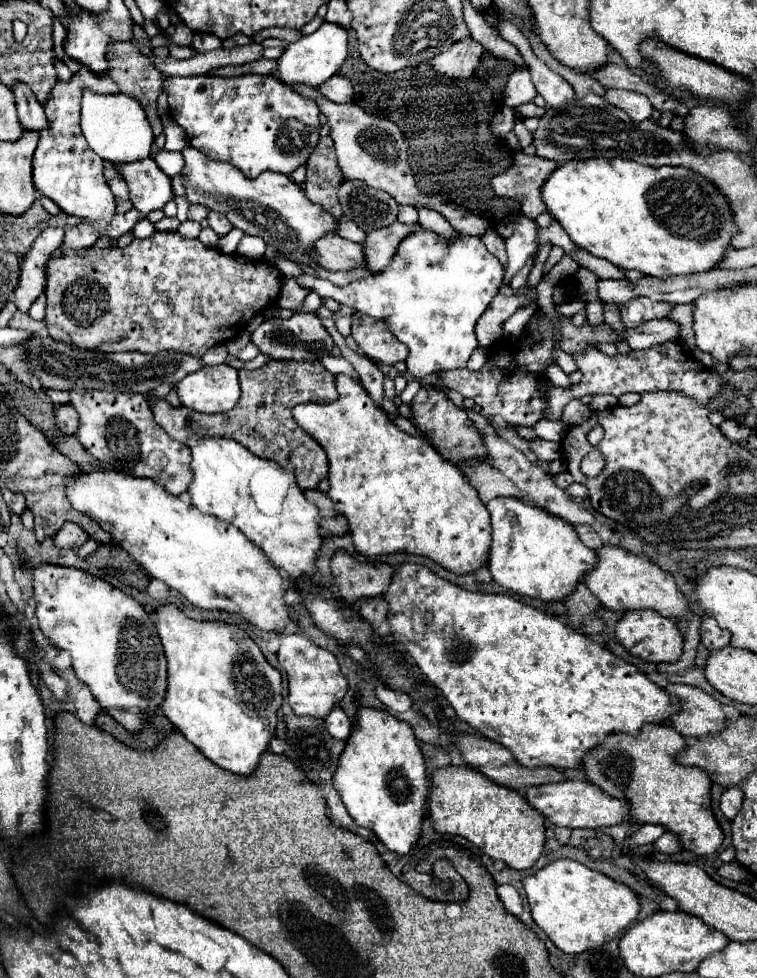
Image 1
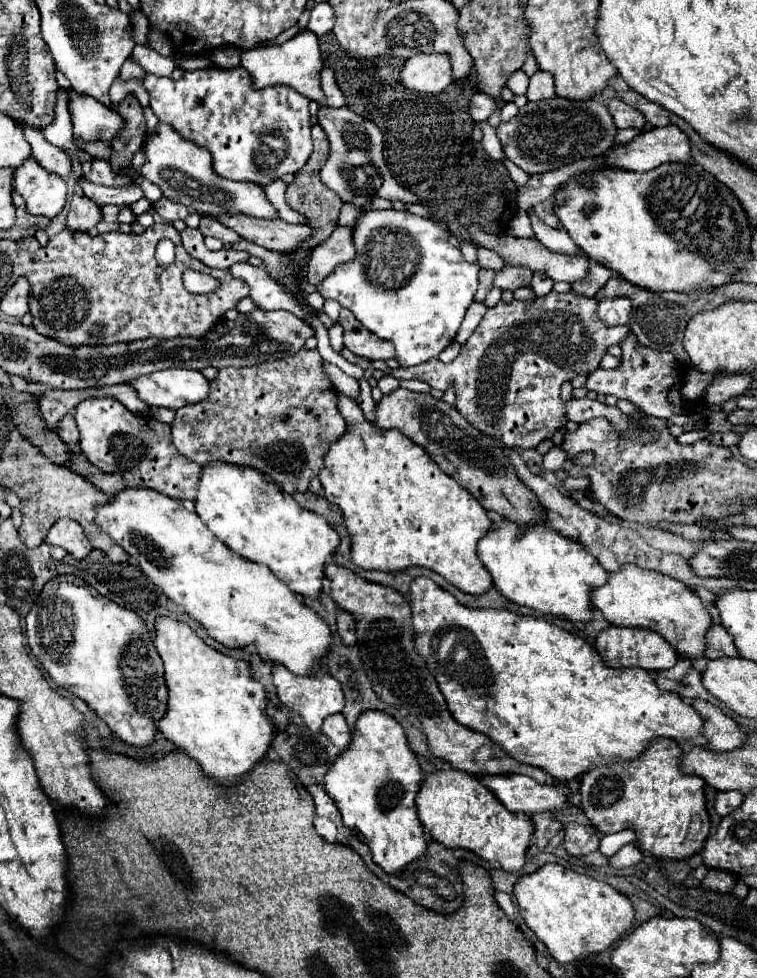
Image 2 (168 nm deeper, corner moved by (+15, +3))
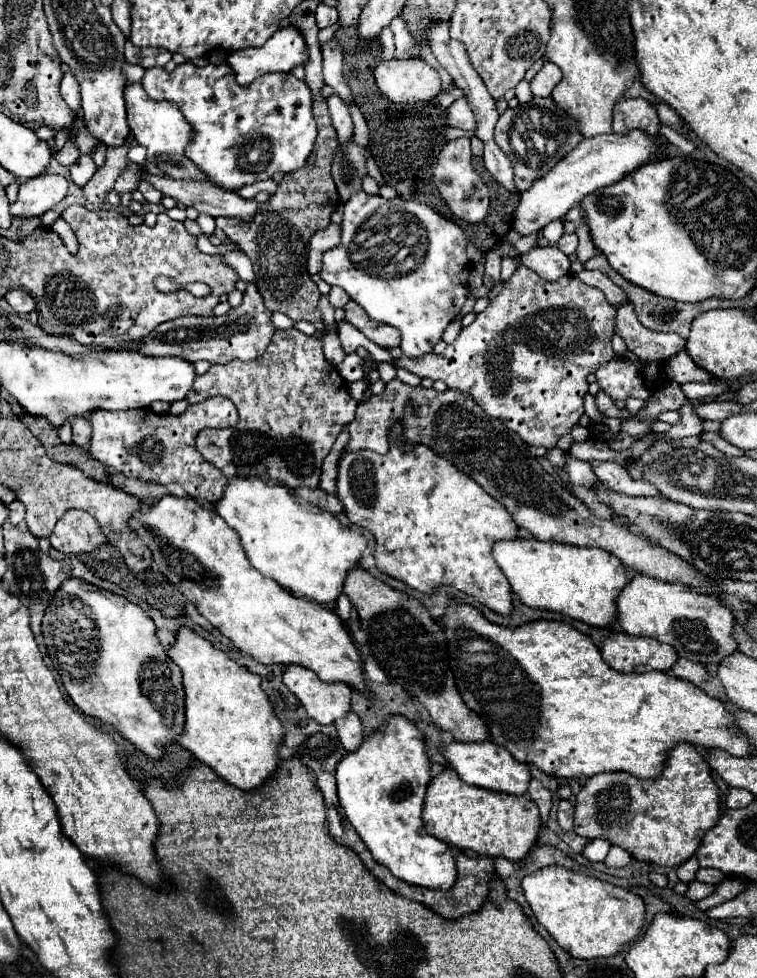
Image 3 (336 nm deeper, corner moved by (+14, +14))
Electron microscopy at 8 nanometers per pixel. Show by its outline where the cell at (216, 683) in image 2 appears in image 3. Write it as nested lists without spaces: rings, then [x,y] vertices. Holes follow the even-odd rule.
[[[180,628],[168,656],[180,666],[186,690],[186,732],[178,744],[228,784],[240,790],[260,788],[278,768],[278,748],[284,736],[284,726],[260,688],[260,676],[238,666],[190,628]]]

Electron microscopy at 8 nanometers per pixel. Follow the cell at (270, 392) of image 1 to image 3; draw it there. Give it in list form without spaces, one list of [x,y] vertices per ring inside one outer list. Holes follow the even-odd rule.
[[[296,328],[274,330],[268,350],[260,358],[252,362],[234,360],[228,364],[210,366],[206,374],[196,376],[194,386],[186,396],[190,404],[204,402],[212,396],[226,396],[236,404],[240,414],[238,424],[232,428],[202,430],[196,436],[196,448],[206,460],[210,460],[218,470],[222,470],[226,478],[260,476],[278,480],[282,486],[290,490],[296,490],[300,486],[318,488],[322,460],[332,450],[332,444],[336,442],[336,436],[342,432],[342,428],[354,418],[354,410],[358,406],[358,402],[346,390],[348,384],[342,380],[338,370],[332,364],[328,364],[328,360],[322,354],[322,342],[316,336],[306,336]]]

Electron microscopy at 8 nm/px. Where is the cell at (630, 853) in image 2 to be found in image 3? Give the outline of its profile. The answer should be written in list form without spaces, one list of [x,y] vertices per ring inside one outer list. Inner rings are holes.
[[[612,846],[610,852],[608,852],[608,856],[606,856],[606,860],[604,860],[604,864],[606,864],[608,868],[624,868],[630,860],[632,860],[632,856],[630,856],[624,848]]]

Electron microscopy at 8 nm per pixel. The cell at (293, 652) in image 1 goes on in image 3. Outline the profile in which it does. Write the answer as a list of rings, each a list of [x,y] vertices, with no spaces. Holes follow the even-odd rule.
[[[288,666],[284,672],[284,684],[318,724],[332,724],[346,718],[350,712],[352,688],[346,688],[344,684],[324,684],[304,666]]]

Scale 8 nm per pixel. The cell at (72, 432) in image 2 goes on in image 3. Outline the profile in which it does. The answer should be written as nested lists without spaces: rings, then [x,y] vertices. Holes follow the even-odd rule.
[[[74,418],[72,434],[74,434],[74,444],[88,450],[90,436],[92,436],[92,424],[86,418]]]

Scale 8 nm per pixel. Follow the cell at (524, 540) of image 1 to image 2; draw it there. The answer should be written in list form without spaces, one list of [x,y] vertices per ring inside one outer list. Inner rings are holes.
[[[507,519],[493,523],[489,531],[477,543],[477,555],[489,575],[493,577],[495,589],[509,601],[541,611],[561,615],[573,621],[589,621],[591,619],[591,601],[589,591],[591,587],[599,587],[607,581],[607,571],[597,563],[597,559],[577,541],[563,537],[559,531],[549,529],[545,523],[539,525],[519,525]]]

